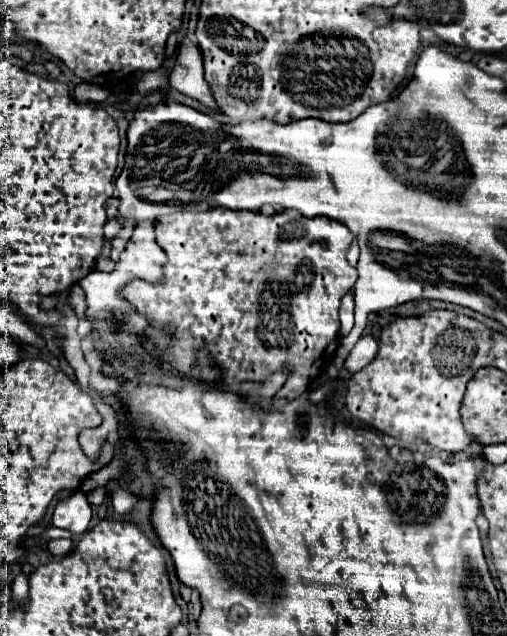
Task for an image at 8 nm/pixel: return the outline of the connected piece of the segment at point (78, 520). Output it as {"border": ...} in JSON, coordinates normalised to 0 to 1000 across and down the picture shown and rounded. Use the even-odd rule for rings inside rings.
{"border":[[[162,772],[142,775],[134,785],[118,788],[107,800],[101,822],[107,829],[134,832],[138,838],[166,838],[181,816],[178,791]]]}

